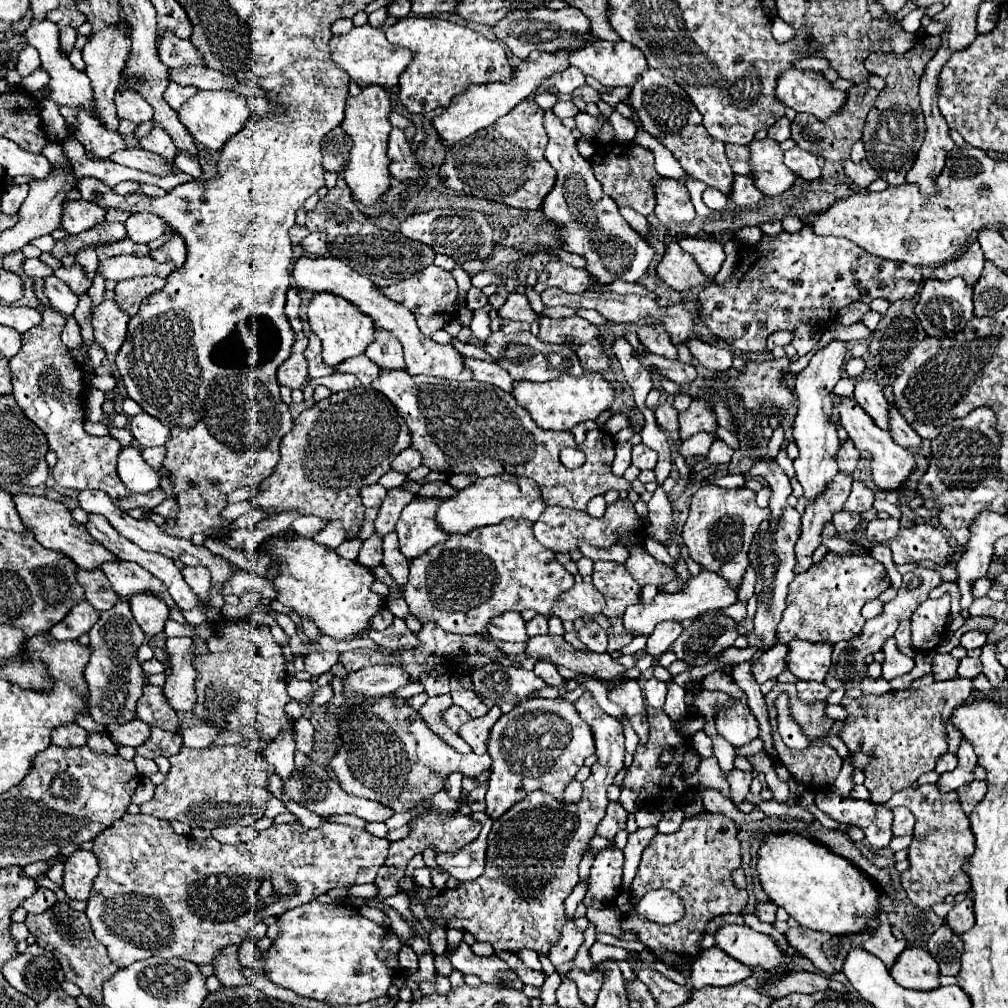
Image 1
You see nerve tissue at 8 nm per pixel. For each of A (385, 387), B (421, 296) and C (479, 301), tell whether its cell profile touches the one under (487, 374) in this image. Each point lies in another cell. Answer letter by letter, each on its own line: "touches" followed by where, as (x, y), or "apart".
A: touches (492, 385)
B: apart
C: apart

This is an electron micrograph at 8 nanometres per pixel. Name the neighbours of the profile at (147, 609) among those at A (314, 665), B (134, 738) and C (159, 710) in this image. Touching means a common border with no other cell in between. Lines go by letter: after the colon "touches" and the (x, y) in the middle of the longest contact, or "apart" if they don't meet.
A: apart
B: apart
C: apart

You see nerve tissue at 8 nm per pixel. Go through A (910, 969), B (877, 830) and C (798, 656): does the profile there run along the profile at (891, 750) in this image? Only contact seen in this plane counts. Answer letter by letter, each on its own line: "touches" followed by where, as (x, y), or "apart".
A: apart
B: touches (874, 803)
C: apart

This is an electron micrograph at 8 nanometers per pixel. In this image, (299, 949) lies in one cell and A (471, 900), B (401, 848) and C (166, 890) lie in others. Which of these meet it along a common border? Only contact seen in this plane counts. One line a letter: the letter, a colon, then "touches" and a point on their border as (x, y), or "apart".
A: apart
B: apart
C: touches (295, 907)

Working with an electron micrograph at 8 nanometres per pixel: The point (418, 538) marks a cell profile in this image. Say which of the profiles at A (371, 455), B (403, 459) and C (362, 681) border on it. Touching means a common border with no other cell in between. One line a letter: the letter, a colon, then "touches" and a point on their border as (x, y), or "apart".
A: apart
B: apart
C: apart

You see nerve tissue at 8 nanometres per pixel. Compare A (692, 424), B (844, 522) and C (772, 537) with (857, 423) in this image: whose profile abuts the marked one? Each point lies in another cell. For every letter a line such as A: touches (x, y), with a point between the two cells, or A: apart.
A: apart
B: apart
C: apart

